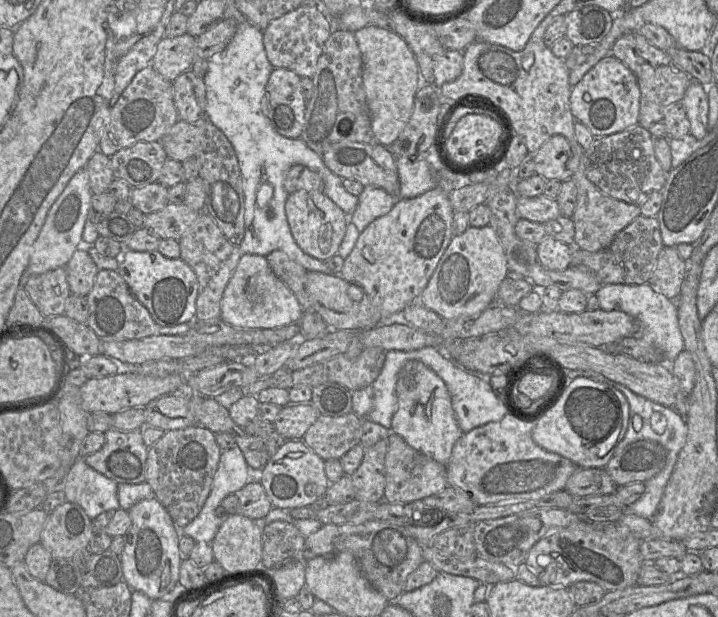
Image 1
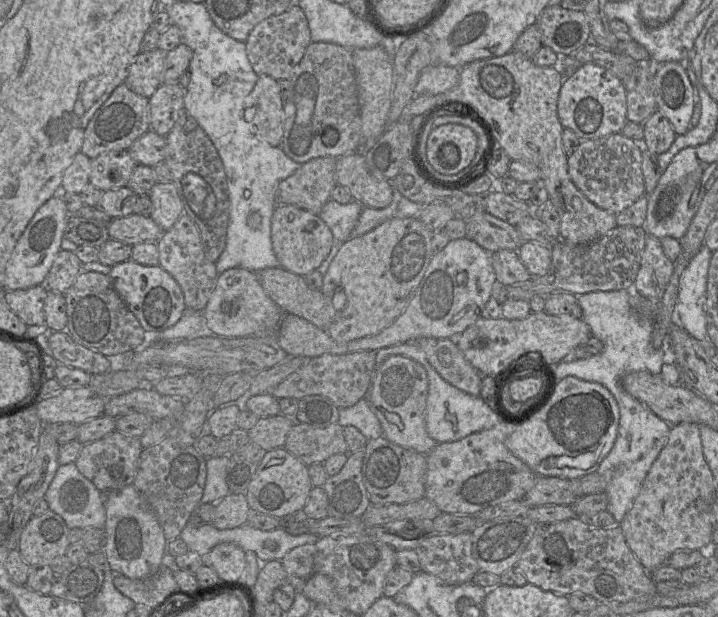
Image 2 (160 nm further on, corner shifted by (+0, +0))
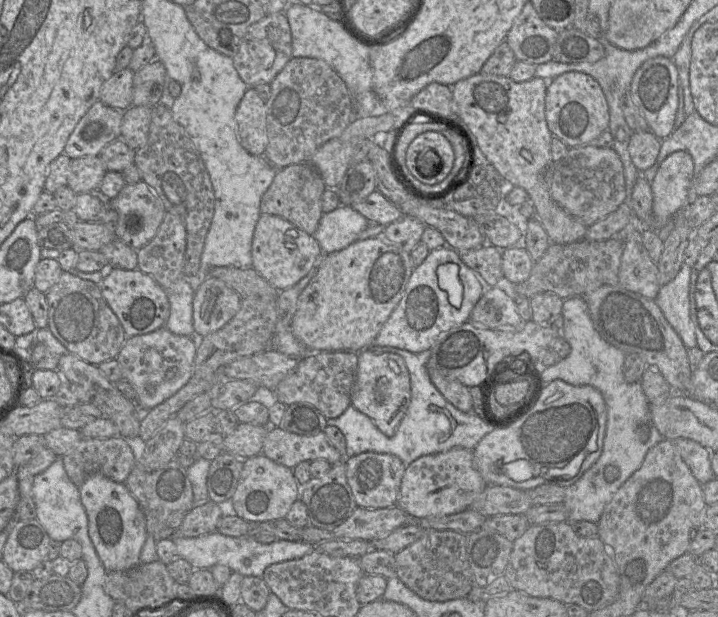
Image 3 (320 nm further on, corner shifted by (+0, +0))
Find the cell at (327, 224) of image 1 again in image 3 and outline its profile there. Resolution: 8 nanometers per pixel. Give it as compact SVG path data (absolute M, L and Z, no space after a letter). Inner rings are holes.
M261 214L259 217L255 229L254 229L254 234L253 234L253 239L252 239L252 249L251 249L251 255L252 255L252 268L259 273L260 276L262 276L271 286L276 288L279 291L288 289L289 287L295 285L298 281L300 281L304 276L308 274L308 272L317 265L317 262L321 259L322 255L328 255L328 254L323 254L322 249L317 242L317 240L314 238L313 235L310 235L306 233L305 231L299 229L296 227L294 224L289 222L288 220L275 216L275 215L270 215L270 214Z

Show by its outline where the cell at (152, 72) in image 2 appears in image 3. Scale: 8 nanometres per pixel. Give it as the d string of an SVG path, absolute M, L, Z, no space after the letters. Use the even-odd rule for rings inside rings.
M128 67L114 72L101 87L99 101L105 105L125 111L132 106L134 72Z

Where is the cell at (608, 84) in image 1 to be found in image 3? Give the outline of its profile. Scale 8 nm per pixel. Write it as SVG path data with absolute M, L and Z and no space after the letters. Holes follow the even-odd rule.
M571 71L552 80L547 87L545 116L549 130L569 148L585 146L609 129L609 106L601 86L592 76Z

